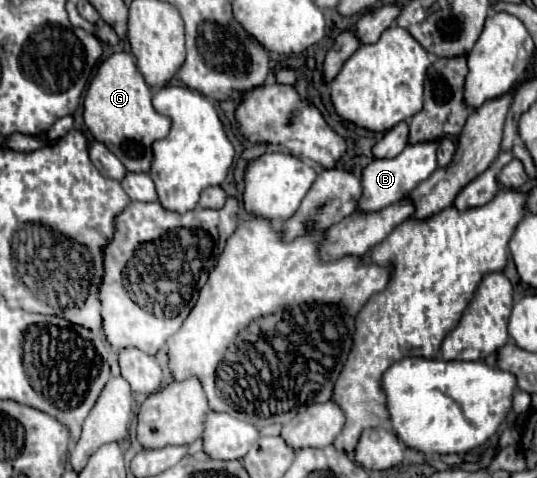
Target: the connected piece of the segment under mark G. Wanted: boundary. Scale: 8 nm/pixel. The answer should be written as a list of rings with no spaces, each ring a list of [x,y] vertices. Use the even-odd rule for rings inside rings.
[[[132,53],[108,57],[84,97],[84,121],[92,137],[104,143],[132,173],[146,173],[152,167],[152,143],[170,131],[170,117],[160,115],[152,105],[152,89],[136,67]]]

